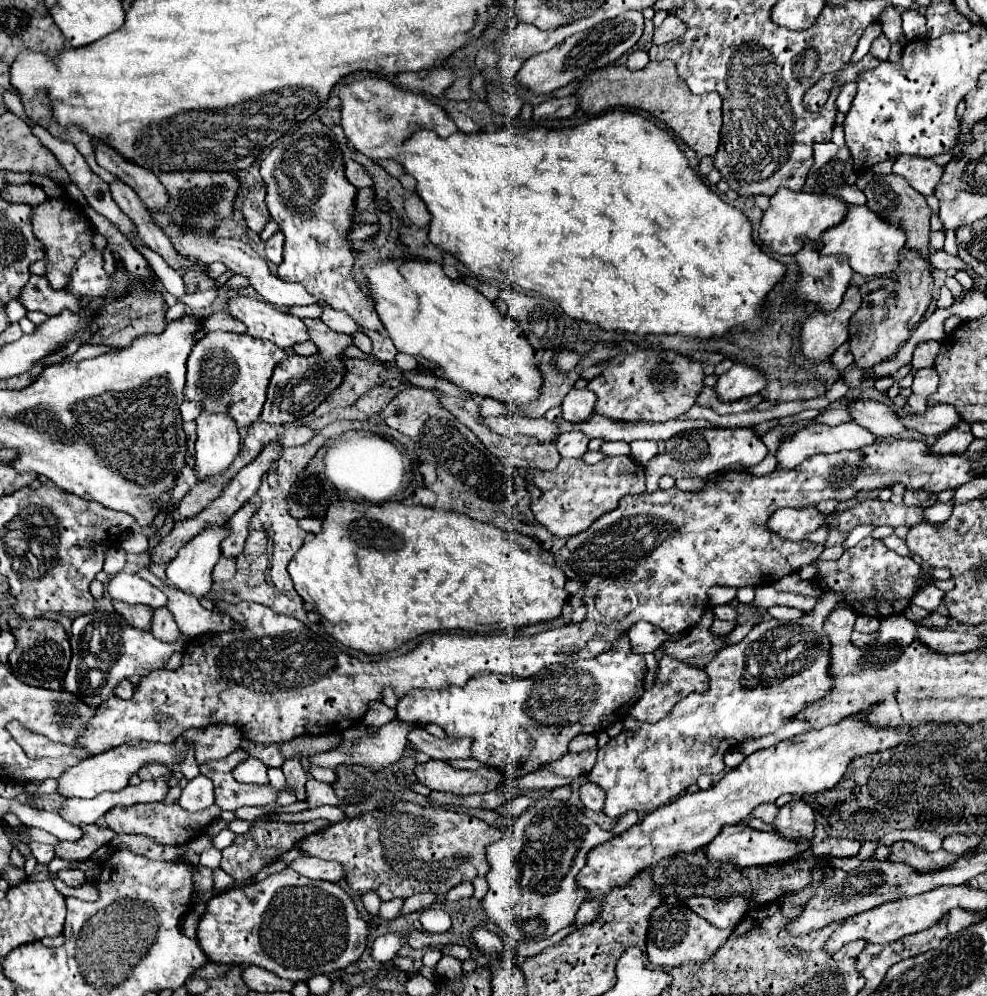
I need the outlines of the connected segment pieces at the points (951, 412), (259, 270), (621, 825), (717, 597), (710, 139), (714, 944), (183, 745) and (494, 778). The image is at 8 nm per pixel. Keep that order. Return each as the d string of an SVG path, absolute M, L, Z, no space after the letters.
M937 405L935 409L927 409L923 415L915 417L903 417L907 421L907 427L913 431L919 431L923 435L943 435L959 425L961 415L955 411L953 405Z
M151 211L153 217L155 217L155 223L157 225L163 225L165 233L171 237L171 243L175 245L177 253L187 253L187 257L193 257L197 261L203 261L203 263L215 263L215 261L221 261L227 265L227 269L231 269L233 273L237 275L245 275L253 289L271 305L275 307L289 307L289 305L319 305L321 301L311 297L303 285L299 283L287 283L287 281L281 281L277 275L273 275L265 263L263 257L259 257L251 245L243 243L243 241L235 241L235 239L227 239L227 237L217 237L213 233L203 233L203 237L199 237L199 233L179 233L179 229L171 229L171 221L167 221L167 217L163 217L163 211Z
M635 811L625 813L625 815L619 819L619 823L615 825L615 829L613 829L613 831L615 831L615 833L623 833L623 831L627 831L631 825L635 825L635 823L637 823L637 819L639 819L639 817L637 817L637 813L635 813Z
M715 587L715 589L711 589L709 607L731 603L735 597L737 597L737 589L731 589L731 587Z
M649 61L641 71L629 71L625 65L607 65L587 75L579 87L579 107L587 113L603 113L611 107L629 107L649 111L667 123L697 155L715 155L721 131L721 97L719 93L693 95L685 81L677 75L673 61Z
M665 901L655 913L651 915L651 927L649 927L649 937L647 937L647 955L653 965L659 967L679 967L687 961L703 963L709 961L719 947L725 945L729 939L729 931L713 927L709 921L699 917L697 913L691 913L691 909L685 903L671 903Z
M179 737L177 741L163 745L163 743L143 743L143 741L129 741L123 743L115 749L109 749L99 755L91 755L77 763L75 767L69 767L61 777L59 777L59 789L57 793L65 797L97 797L103 791L121 791L123 787L129 785L129 777L135 775L143 765L147 763L161 763L169 769L179 767L187 755L195 753L195 743L187 741L185 737Z
M437 759L419 763L415 767L415 775L419 783L429 789L449 791L457 795L487 793L487 791L493 791L501 781L501 773L495 769L483 767L477 771L459 771L459 769L453 769L449 763L437 761Z

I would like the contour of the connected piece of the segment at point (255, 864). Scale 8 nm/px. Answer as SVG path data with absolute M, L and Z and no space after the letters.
M257 819L255 825L243 833L237 835L235 841L223 849L223 859L221 859L221 869L231 875L235 881L247 881L253 875L257 875L265 865L271 865L279 855L287 853L297 841L323 831L325 827L329 827L331 823L325 819L315 819L309 823L275 823L275 821L263 821Z

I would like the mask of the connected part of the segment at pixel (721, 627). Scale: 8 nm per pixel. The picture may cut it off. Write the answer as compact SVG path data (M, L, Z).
M714 618L710 632L714 635L727 635L735 628L736 625L736 621L721 621Z

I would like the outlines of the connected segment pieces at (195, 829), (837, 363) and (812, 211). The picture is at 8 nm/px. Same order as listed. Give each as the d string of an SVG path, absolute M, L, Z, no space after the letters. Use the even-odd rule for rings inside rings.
M135 803L131 807L115 807L105 813L105 821L115 833L151 835L157 843L163 843L163 845L185 845L185 843L197 839L197 837L205 835L207 827L219 817L221 817L221 809L217 805L191 813L179 805L167 805L167 803Z
M847 343L841 345L841 347L831 355L831 365L833 365L837 371L845 371L847 367L853 365L853 357L851 357L851 353L849 353L849 349L847 349Z
M779 187L777 193L771 197L769 207L763 211L759 239L771 247L771 251L779 255L795 255L801 249L799 237L807 237L809 241L819 241L821 233L843 219L847 205L835 197L823 197L817 193L795 193L791 189Z

